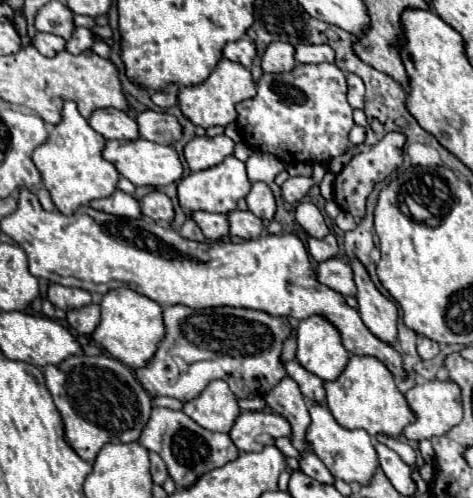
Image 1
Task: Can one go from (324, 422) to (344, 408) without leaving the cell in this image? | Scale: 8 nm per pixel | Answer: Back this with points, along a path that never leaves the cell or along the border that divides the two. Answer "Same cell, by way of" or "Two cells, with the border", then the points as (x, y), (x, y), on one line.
Two cells, with the border (326, 405), (341, 426), (351, 430), (366, 430), (374, 439)

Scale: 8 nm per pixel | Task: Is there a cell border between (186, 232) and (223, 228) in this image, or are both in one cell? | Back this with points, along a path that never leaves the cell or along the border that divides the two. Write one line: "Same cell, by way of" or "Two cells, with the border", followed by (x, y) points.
Two cells, with the border (192, 213), (193, 220), (195, 220), (195, 222), (199, 225), (199, 228), (201, 228), (201, 232), (205, 235), (206, 240)

